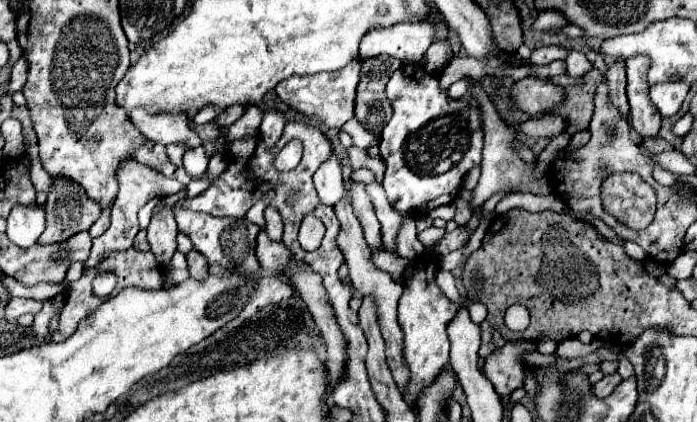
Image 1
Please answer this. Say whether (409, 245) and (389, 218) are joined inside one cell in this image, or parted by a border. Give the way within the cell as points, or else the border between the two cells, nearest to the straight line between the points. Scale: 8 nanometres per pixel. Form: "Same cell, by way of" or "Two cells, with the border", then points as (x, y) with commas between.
Two cells, with the border (397, 256), (397, 235), (399, 234), (400, 228), (403, 227), (403, 225), (405, 224), (405, 221), (407, 221), (407, 219), (411, 218), (413, 215)

